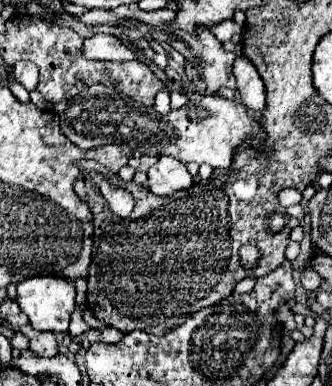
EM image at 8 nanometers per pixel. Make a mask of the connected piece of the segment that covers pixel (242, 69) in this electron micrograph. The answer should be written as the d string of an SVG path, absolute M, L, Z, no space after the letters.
M239 57L233 63L233 75L237 79L237 91L241 95L241 101L245 107L261 113L265 109L265 85L257 73L257 69L251 65L247 57Z

